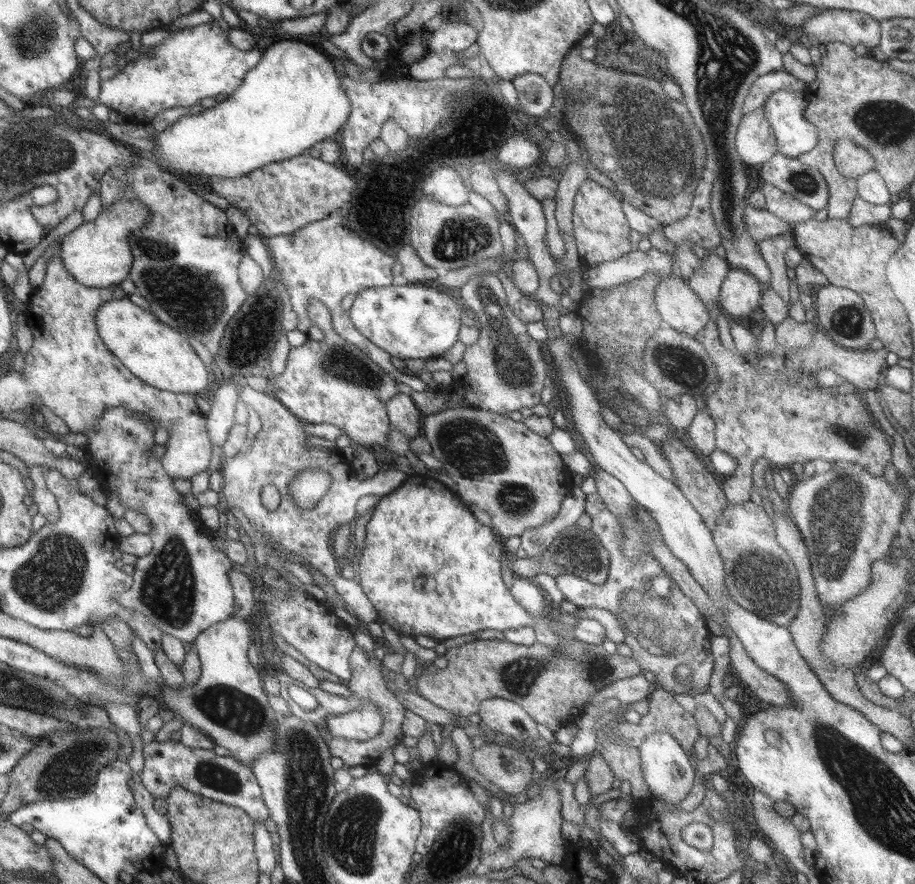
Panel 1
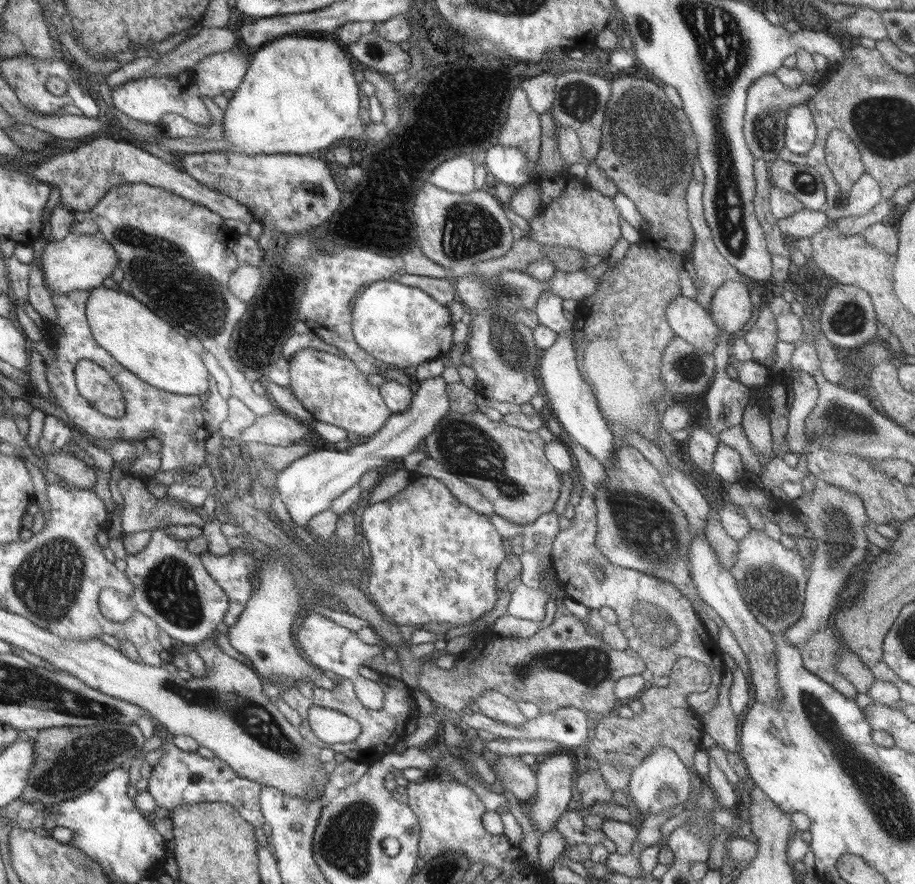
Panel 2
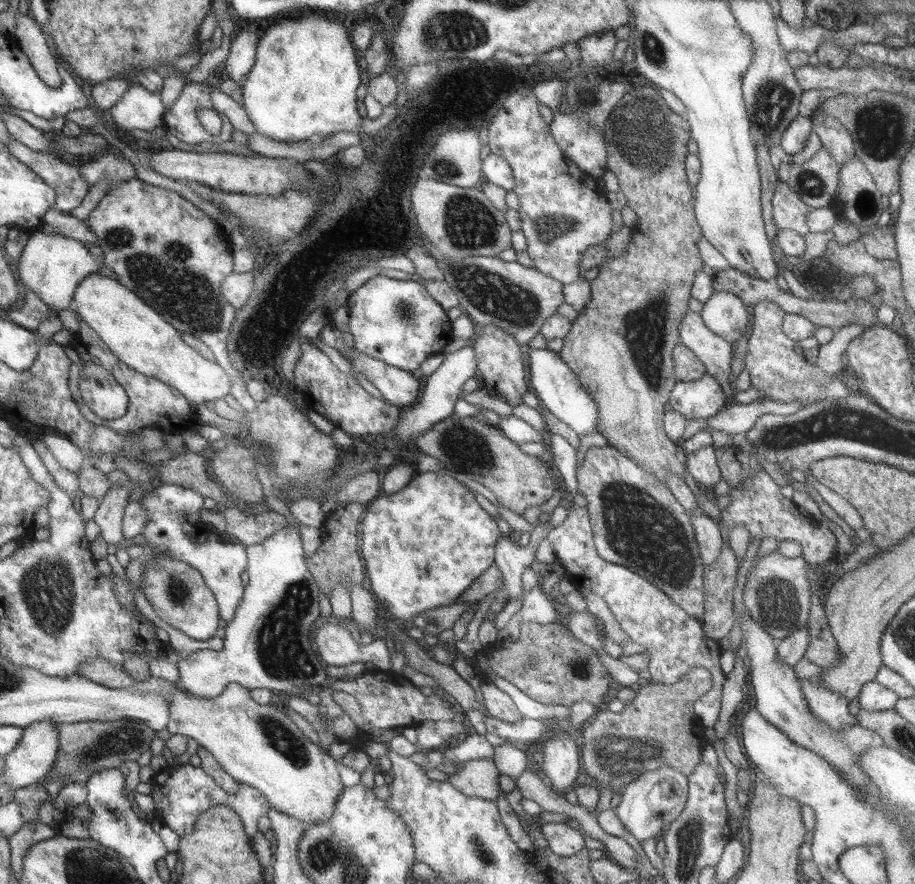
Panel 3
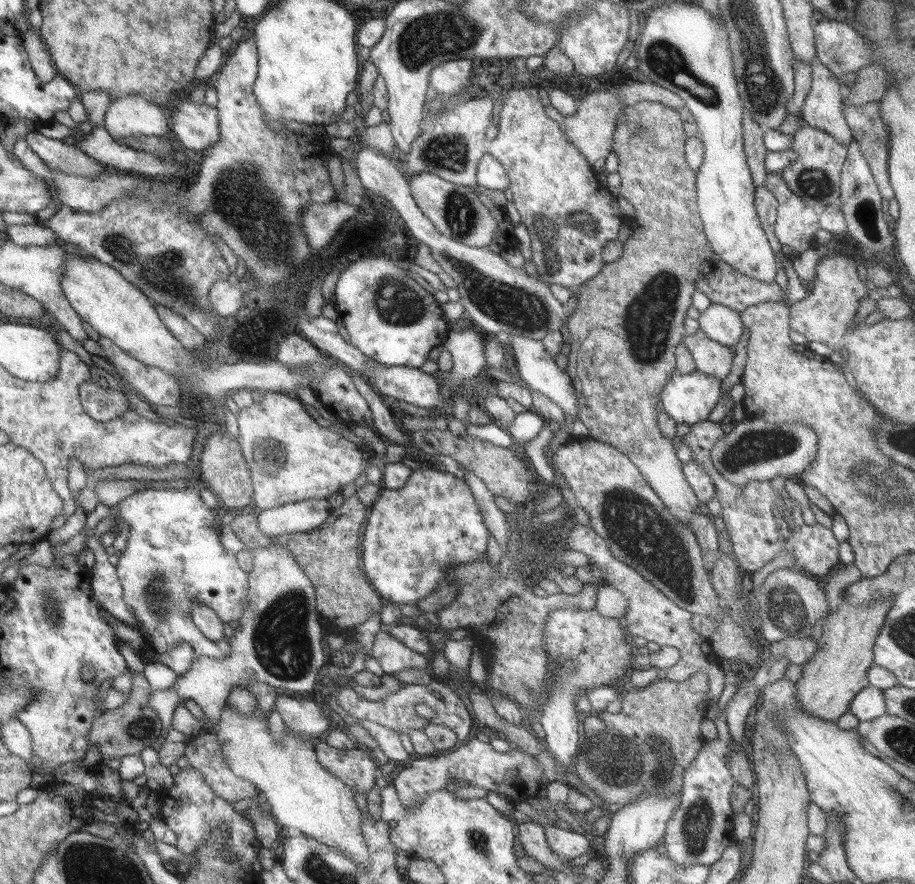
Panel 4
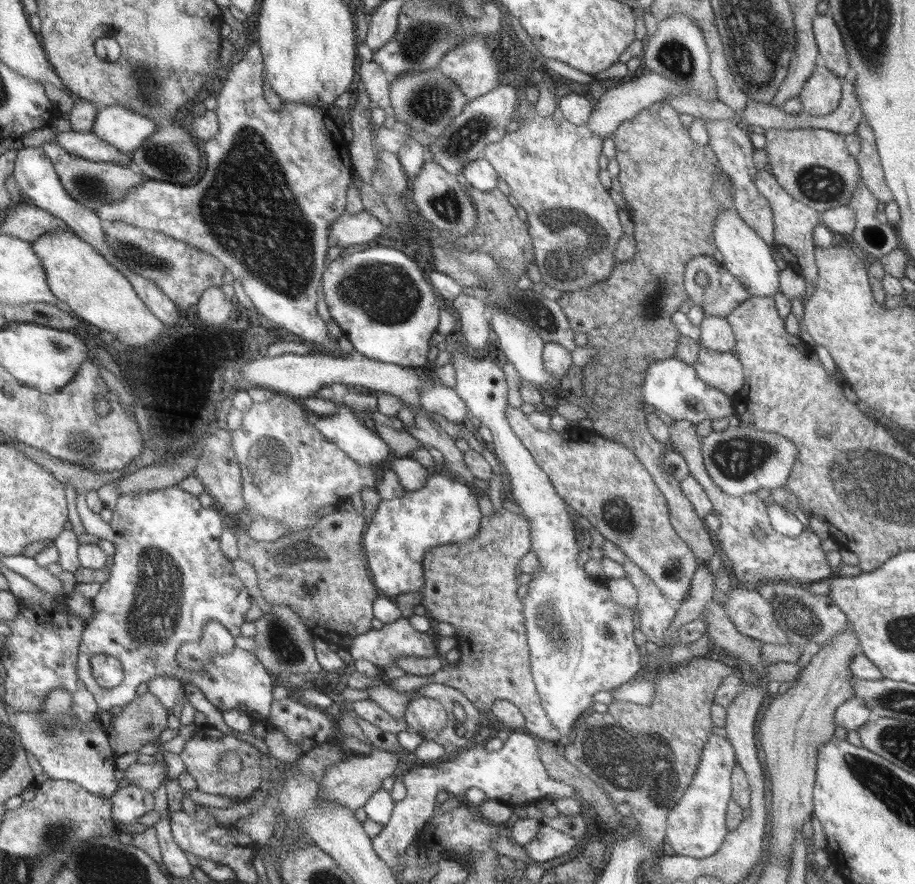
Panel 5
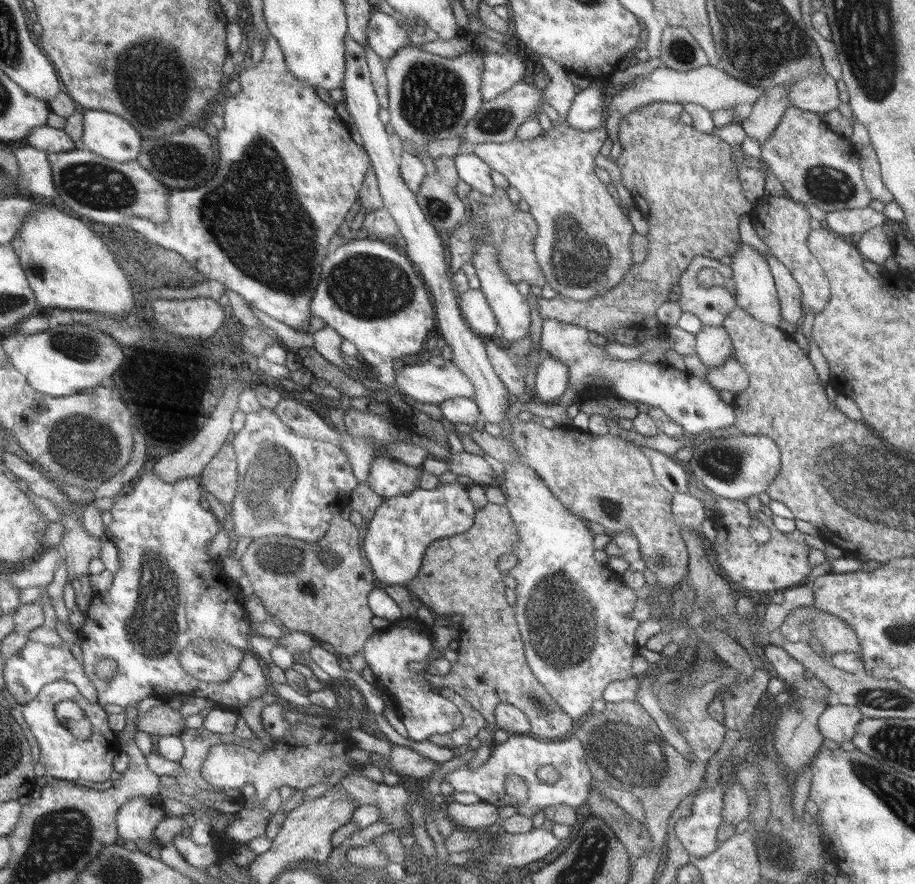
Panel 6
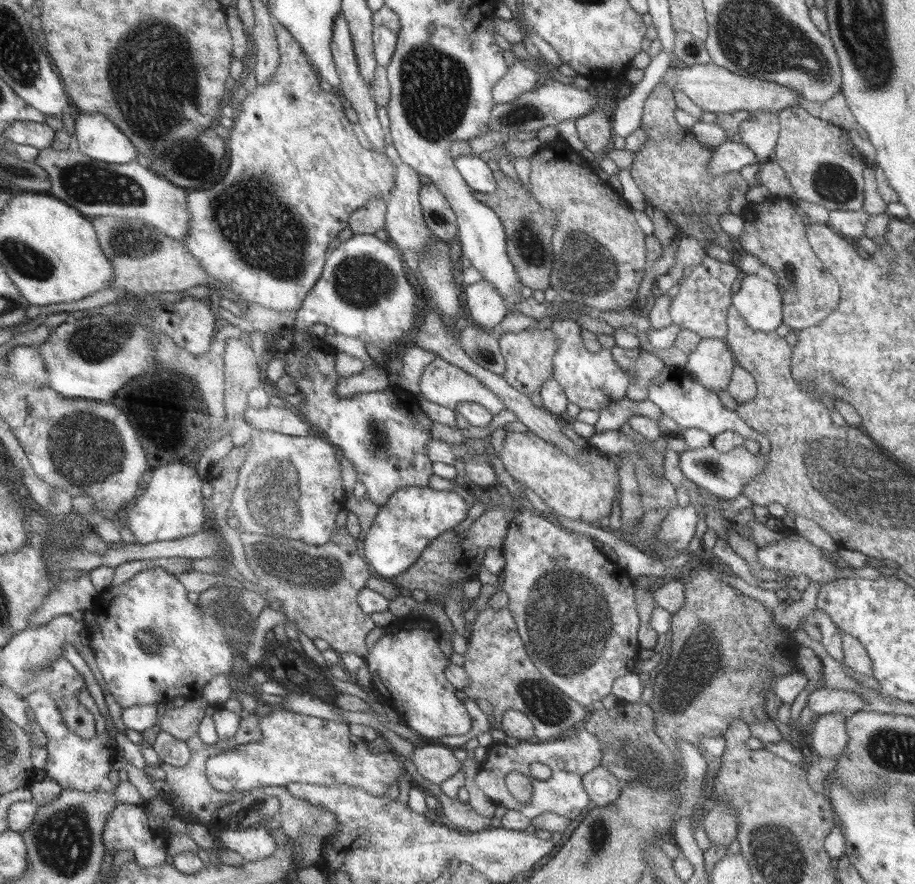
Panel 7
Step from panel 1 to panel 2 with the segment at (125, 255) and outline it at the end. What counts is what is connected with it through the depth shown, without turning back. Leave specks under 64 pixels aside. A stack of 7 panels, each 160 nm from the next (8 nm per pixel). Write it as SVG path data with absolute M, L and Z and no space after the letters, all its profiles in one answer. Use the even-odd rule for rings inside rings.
M68 233L64 238L57 241L50 241L45 244L43 251L39 256L39 268L43 274L45 287L53 294L69 294L74 290L89 290L102 286L110 282L112 270L119 266L117 262L117 252L113 245L106 240L101 233L93 234L74 234Z

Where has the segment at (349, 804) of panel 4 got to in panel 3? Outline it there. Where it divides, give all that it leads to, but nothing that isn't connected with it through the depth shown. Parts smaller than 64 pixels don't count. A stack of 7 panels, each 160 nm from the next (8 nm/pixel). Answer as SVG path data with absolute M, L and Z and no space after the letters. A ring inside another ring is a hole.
M97 656L93 662L85 662L81 666L81 674L88 680L101 684L106 688L132 689L142 694L162 694L168 698L170 721L167 729L173 734L181 734L197 740L202 747L206 747L220 763L220 766L230 776L242 784L257 788L269 801L271 808L277 808L280 812L299 818L305 824L305 830L313 824L325 822L335 814L339 796L345 790L345 784L341 780L338 770L338 761L329 753L312 743L300 728L288 717L287 713L277 710L272 705L262 705L250 697L250 690L239 684L233 683L226 687L222 695L214 699L202 699L194 697L187 690L177 690L174 682L168 682L163 678L154 678L148 681L134 683L130 674L123 669L123 663L108 662Z

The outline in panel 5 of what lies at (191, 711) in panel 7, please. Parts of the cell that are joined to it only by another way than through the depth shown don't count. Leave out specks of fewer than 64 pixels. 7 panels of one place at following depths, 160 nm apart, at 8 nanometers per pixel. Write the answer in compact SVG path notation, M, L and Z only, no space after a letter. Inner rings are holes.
M150 691L136 696L109 726L111 743L120 755L139 751L149 742L159 742L161 732L169 727L168 711Z

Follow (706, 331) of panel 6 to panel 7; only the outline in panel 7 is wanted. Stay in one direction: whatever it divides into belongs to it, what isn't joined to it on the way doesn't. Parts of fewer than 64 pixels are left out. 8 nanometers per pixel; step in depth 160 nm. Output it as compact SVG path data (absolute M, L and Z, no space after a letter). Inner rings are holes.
M703 338L687 357L683 373L712 392L727 390L736 362L724 339Z

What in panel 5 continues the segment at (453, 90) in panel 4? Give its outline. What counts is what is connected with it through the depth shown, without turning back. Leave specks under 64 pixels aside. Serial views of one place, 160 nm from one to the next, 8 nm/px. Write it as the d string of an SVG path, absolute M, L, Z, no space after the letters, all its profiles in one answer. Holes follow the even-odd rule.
M479 36L466 37L461 43L446 51L444 58L438 66L438 70L446 76L452 78L454 84L461 88L468 100L476 100L479 96L484 96L487 92L500 87L500 76L502 76L502 66L498 64L494 51Z

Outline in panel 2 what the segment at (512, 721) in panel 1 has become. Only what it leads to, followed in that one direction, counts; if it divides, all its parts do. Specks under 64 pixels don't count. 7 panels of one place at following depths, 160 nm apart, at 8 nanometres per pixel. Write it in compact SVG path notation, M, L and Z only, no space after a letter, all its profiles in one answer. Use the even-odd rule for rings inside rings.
M486 690L480 698L476 698L475 702L482 714L494 720L499 720L515 727L522 727L527 721L527 718L518 709L518 702L500 692L496 692L496 690Z

